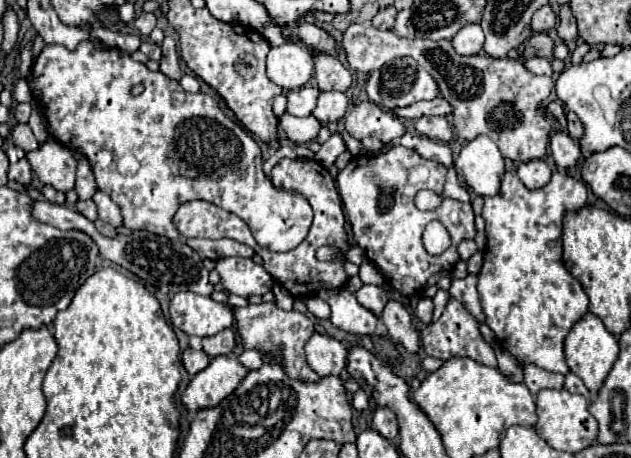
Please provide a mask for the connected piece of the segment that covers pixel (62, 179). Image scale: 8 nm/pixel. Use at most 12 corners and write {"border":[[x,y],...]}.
{"border":[[45,142],[27,152],[33,174],[61,192],[75,186],[69,148]]}

